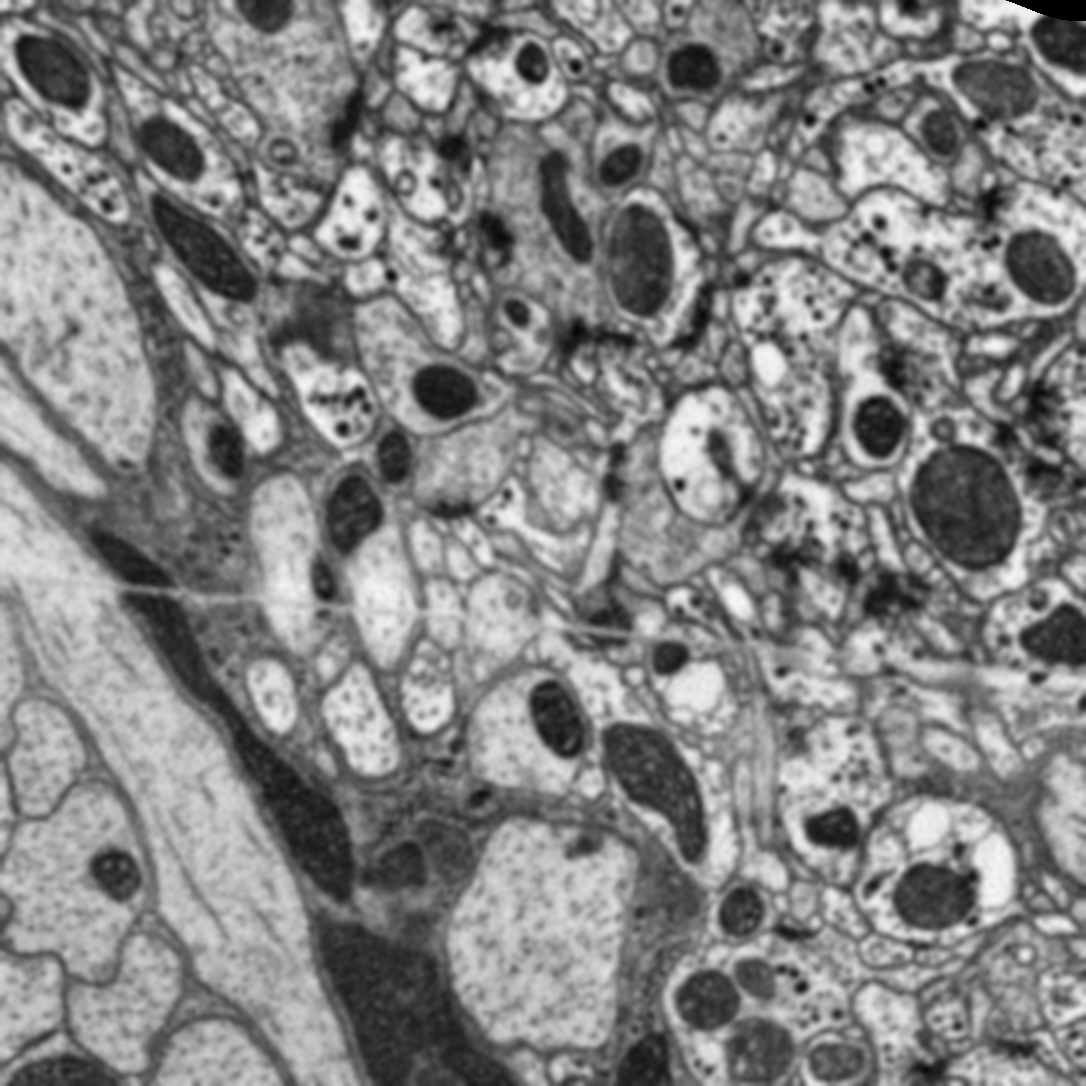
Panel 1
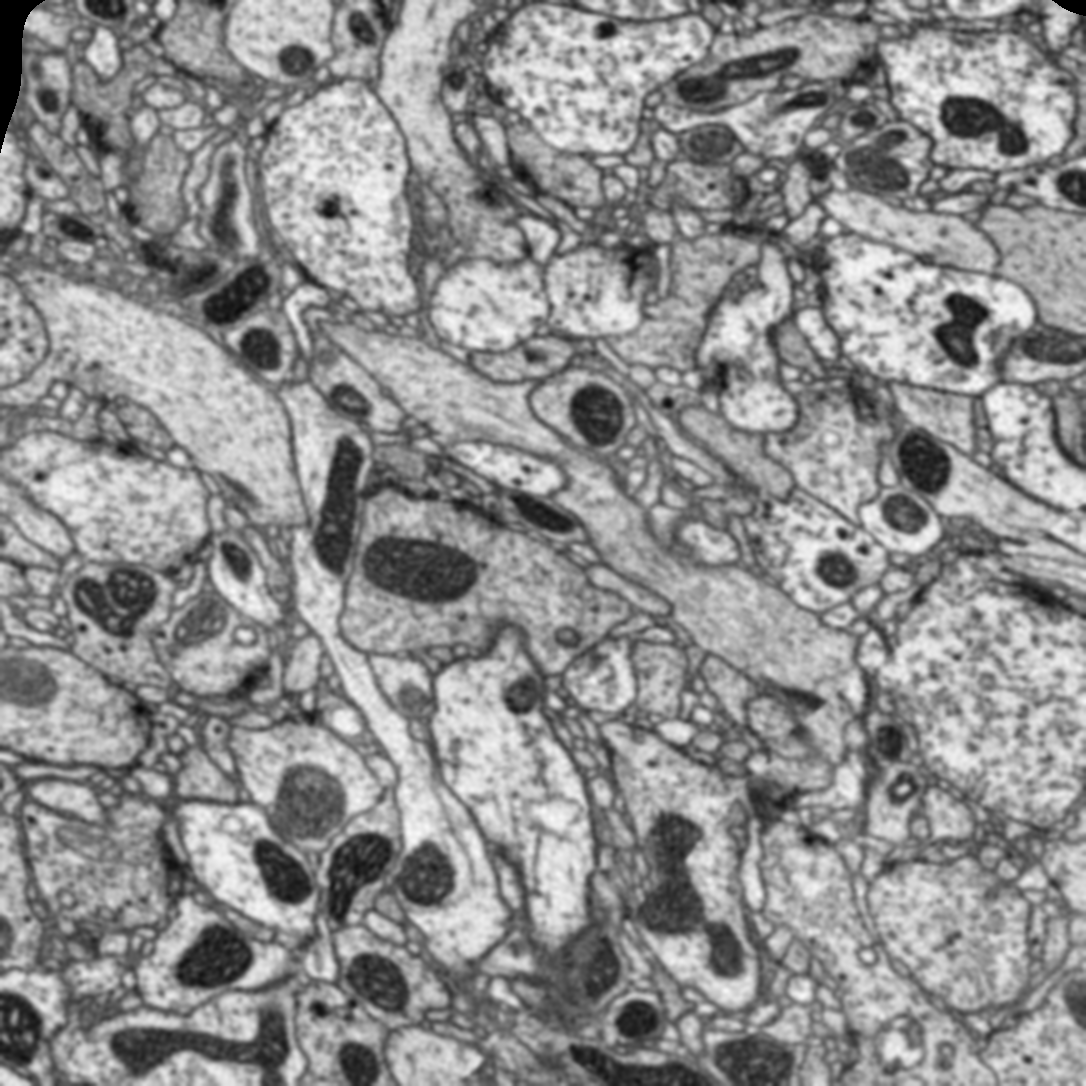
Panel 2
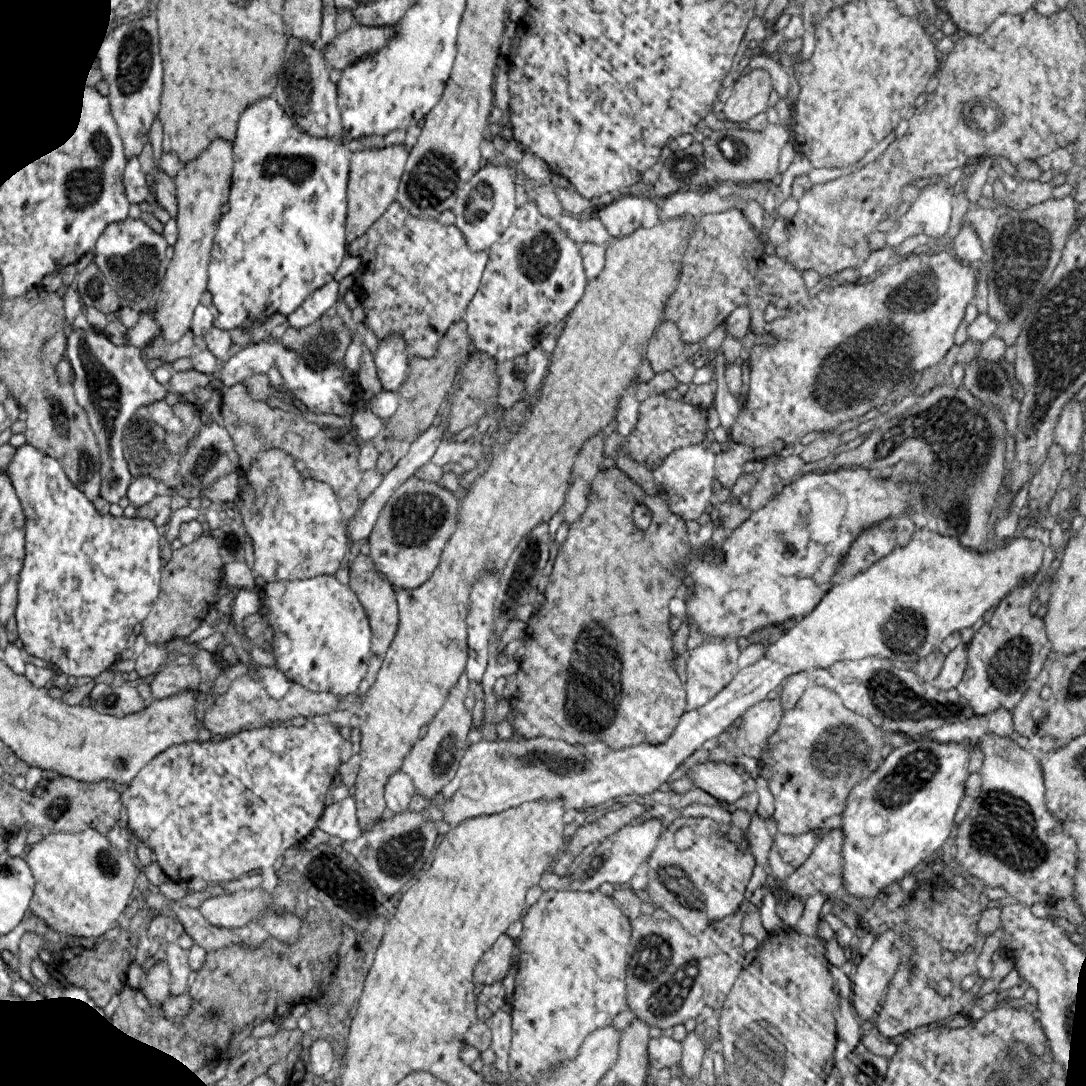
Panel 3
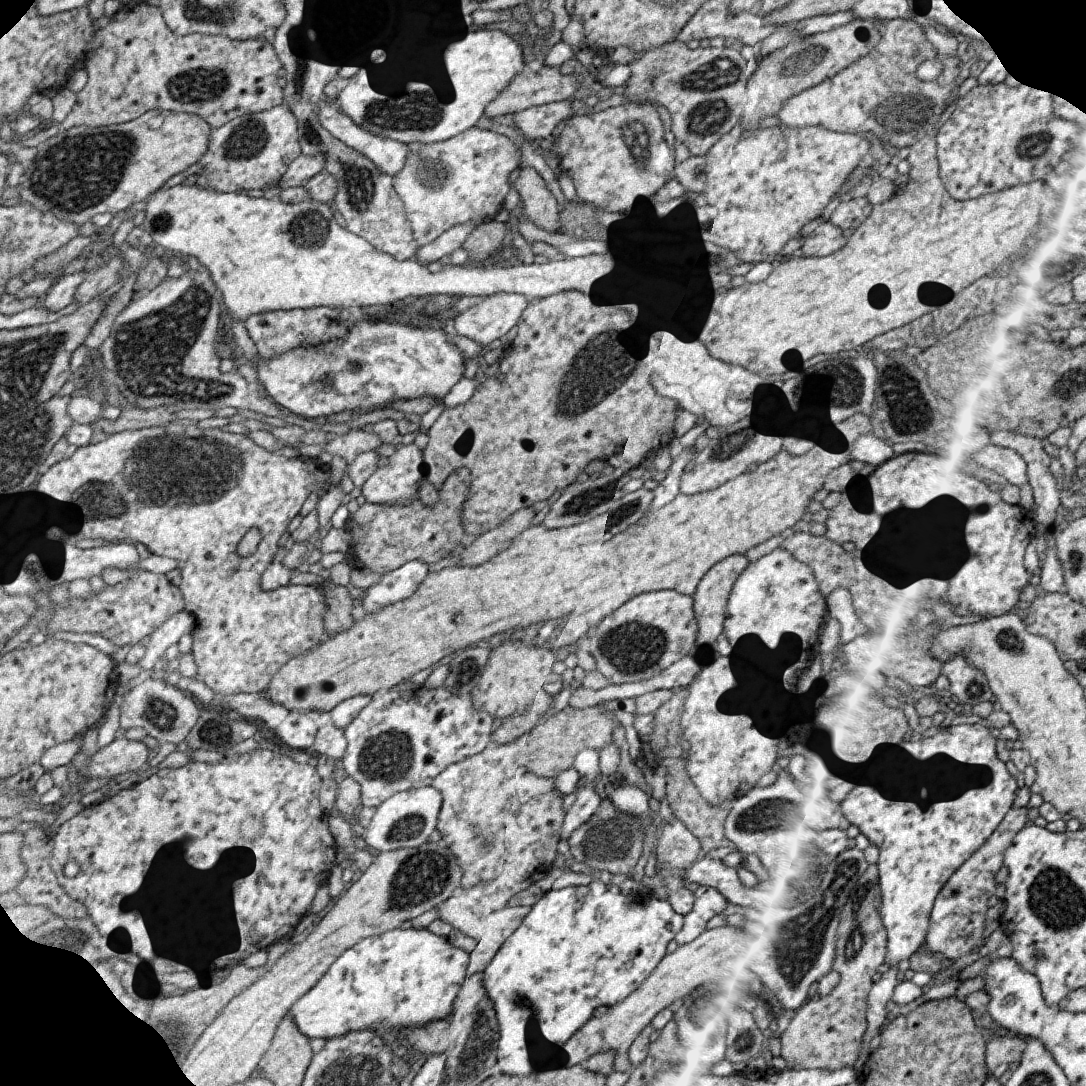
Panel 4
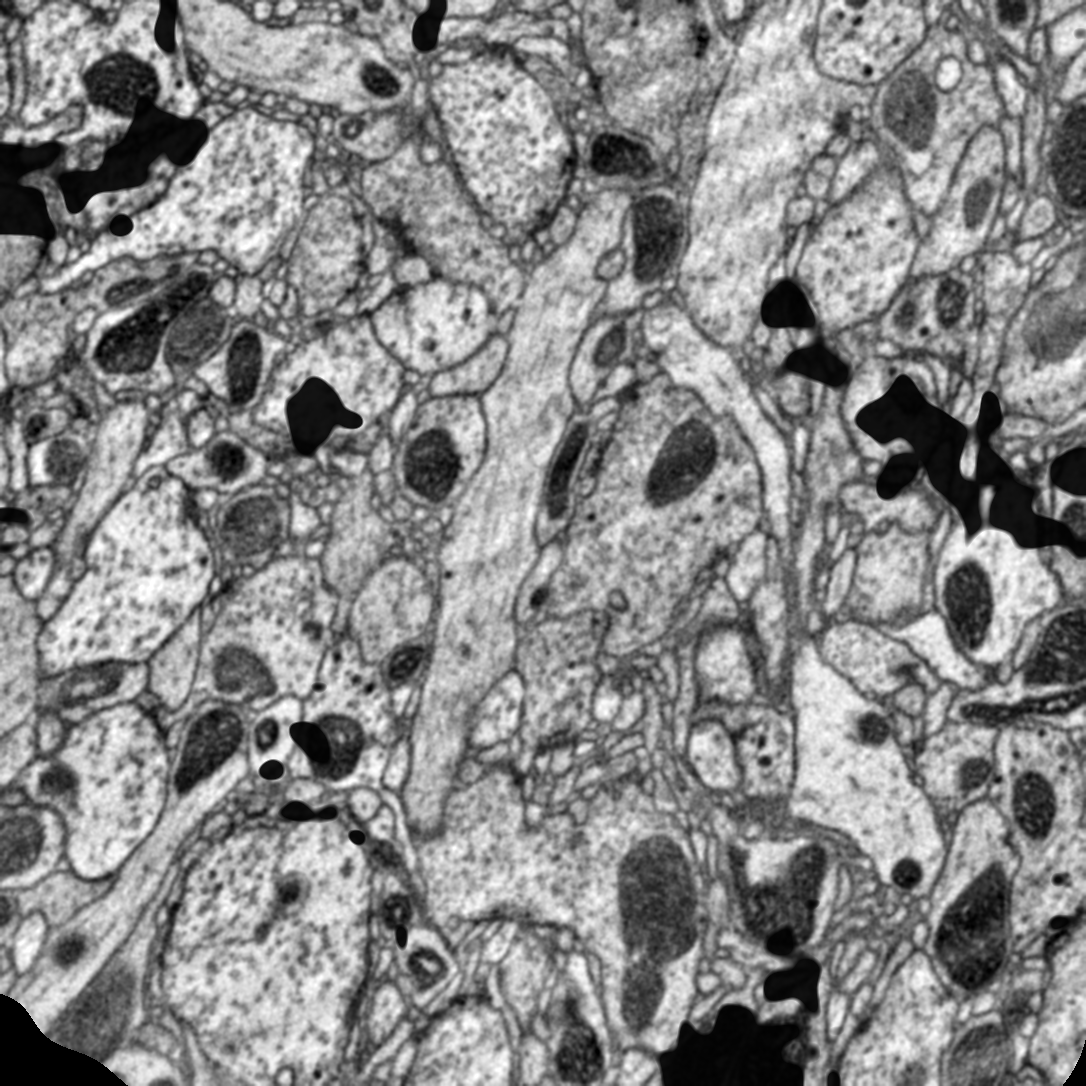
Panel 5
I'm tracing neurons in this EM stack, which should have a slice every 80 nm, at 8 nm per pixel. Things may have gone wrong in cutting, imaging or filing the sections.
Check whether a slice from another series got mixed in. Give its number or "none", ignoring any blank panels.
1

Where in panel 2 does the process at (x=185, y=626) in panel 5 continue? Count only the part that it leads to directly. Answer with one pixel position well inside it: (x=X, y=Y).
(x=947, y=417)

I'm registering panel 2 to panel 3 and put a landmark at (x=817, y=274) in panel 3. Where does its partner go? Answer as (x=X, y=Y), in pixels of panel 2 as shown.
(x=762, y=862)

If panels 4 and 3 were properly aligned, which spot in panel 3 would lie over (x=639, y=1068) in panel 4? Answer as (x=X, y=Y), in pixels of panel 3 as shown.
(x=160, y=184)

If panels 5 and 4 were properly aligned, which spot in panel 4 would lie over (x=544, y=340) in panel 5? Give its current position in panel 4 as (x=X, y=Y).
(x=740, y=514)

